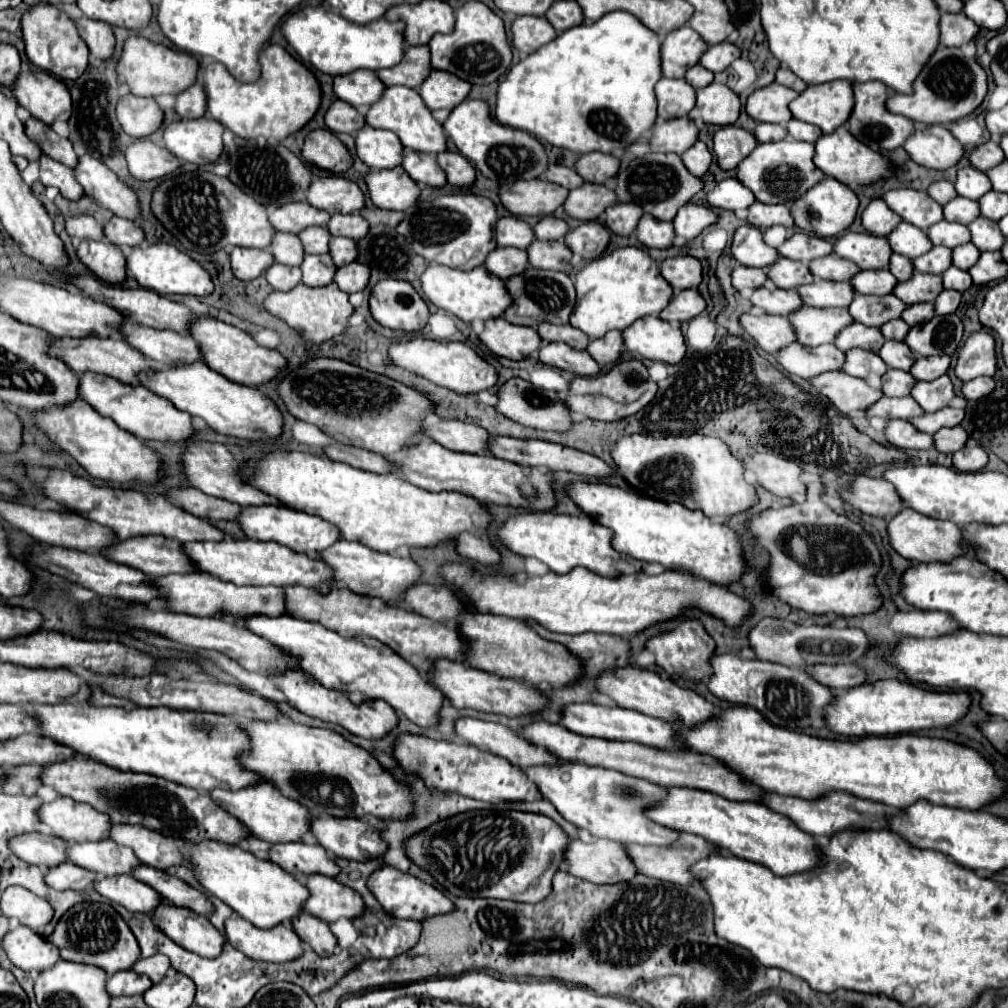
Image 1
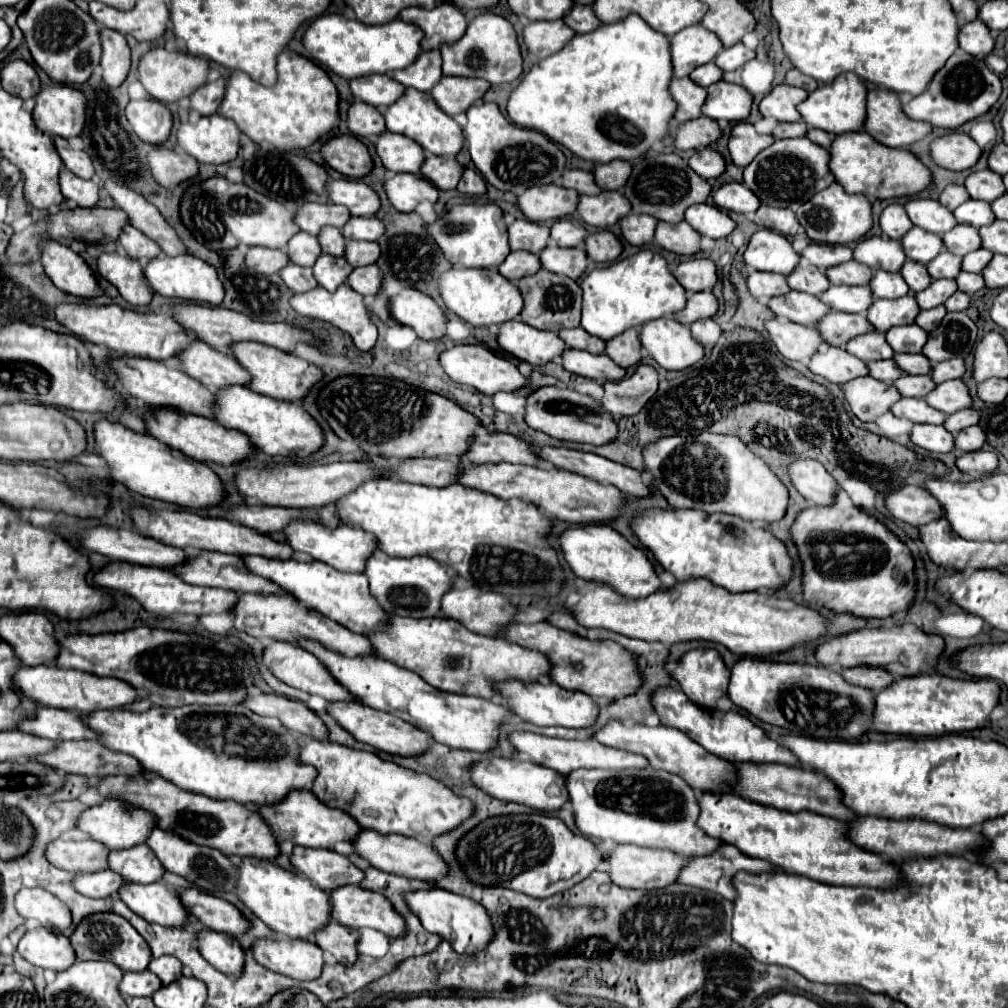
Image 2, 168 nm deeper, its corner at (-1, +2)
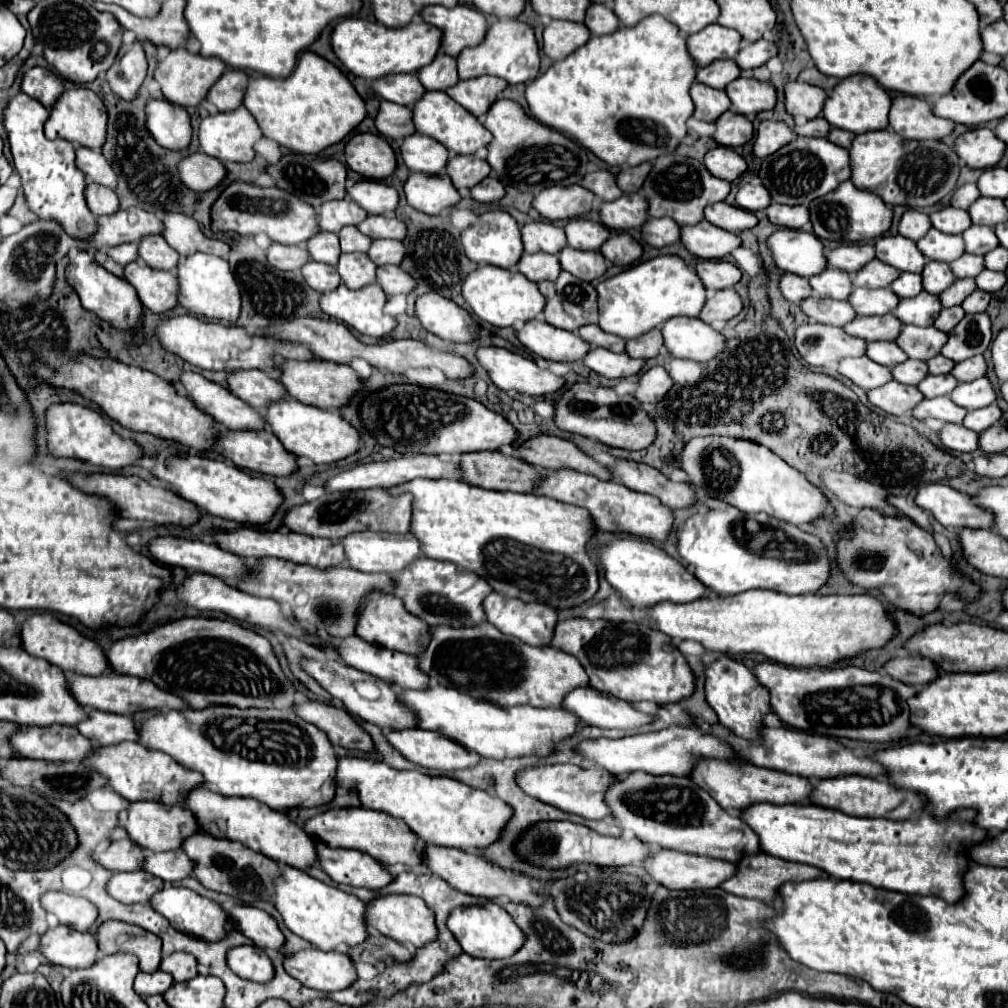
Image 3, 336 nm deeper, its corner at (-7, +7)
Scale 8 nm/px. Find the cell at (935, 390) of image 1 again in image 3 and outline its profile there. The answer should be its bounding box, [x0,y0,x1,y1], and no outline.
[950,377,996,409]

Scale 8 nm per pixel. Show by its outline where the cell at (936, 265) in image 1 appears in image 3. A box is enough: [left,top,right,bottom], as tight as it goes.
[950,253,986,279]

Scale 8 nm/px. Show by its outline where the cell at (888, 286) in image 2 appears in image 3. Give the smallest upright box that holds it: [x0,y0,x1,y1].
[890,273,924,297]

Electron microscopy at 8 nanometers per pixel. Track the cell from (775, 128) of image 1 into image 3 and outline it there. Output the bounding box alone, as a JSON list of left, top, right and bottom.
[794,117,830,137]

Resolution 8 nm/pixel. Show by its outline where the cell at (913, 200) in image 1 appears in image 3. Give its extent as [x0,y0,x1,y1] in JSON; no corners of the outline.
[930,207,972,233]

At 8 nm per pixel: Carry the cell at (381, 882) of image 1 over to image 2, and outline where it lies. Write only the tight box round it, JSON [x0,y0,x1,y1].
[404,888,492,954]

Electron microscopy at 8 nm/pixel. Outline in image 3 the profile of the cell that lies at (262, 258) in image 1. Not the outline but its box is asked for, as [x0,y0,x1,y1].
[268,243,310,271]

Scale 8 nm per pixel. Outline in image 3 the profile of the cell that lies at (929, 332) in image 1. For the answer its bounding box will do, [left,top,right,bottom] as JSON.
[942,313,992,363]

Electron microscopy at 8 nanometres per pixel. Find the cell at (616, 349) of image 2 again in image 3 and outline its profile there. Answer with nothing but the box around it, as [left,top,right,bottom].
[626,329,664,359]

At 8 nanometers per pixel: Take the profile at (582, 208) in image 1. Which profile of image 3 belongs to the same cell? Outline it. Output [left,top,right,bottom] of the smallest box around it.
[600,193,648,231]

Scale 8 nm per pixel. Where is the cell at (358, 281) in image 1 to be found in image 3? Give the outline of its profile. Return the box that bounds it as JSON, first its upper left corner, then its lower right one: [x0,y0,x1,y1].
[376,265,416,295]

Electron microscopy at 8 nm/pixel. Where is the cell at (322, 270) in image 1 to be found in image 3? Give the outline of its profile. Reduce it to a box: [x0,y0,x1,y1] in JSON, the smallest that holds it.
[336,253,378,289]

